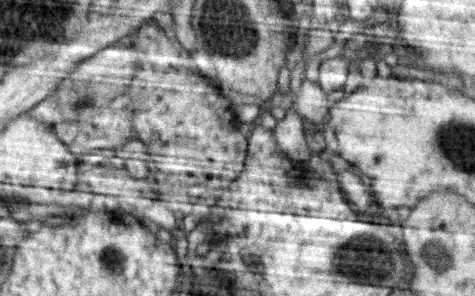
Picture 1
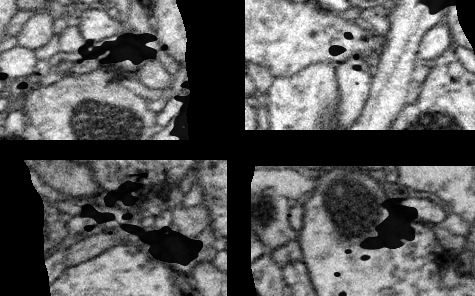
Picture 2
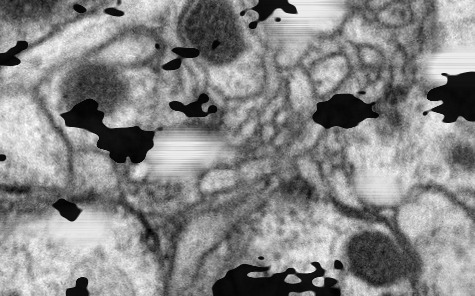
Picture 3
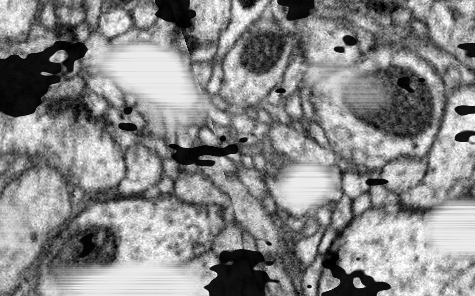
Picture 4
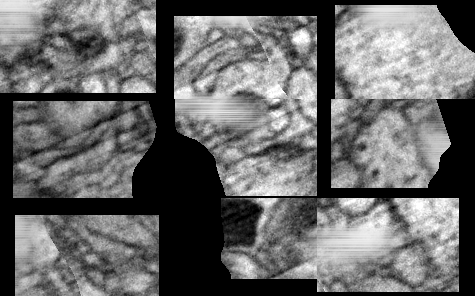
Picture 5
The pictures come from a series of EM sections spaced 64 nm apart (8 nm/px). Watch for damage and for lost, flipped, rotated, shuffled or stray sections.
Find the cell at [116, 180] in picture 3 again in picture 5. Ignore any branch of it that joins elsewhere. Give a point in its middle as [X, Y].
[303, 91]

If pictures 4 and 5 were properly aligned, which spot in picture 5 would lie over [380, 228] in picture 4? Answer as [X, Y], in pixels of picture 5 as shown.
[352, 48]

